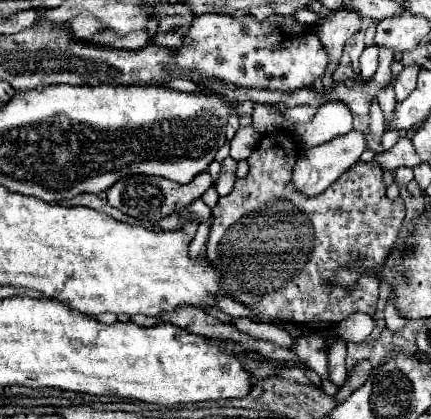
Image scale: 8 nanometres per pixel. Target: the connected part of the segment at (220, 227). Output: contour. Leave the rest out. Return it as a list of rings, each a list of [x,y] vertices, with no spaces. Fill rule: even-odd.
[[[283,131],[263,137],[259,147],[247,159],[249,175],[245,179],[237,179],[233,191],[219,197],[213,207],[205,259],[221,275],[219,289],[253,309],[263,323],[279,317],[289,323],[305,325],[313,331],[325,331],[357,311],[373,317],[379,299],[379,275],[373,269],[381,267],[391,253],[405,217],[405,205],[401,199],[389,201],[385,197],[383,171],[375,161],[357,163],[323,193],[305,197],[291,185],[291,169],[297,159],[291,155],[291,149],[297,149],[297,145]],[[353,265],[361,265],[363,271],[359,273],[357,283],[351,289],[345,289],[335,281],[335,275],[339,269]]]

